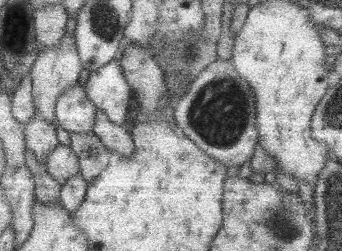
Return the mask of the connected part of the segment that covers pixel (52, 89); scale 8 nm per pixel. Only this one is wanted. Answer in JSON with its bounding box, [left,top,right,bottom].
[30,33,81,127]

